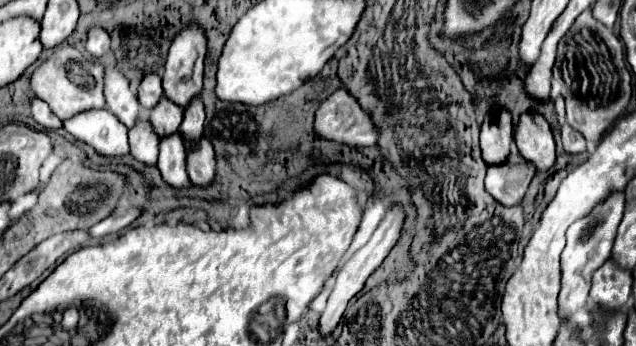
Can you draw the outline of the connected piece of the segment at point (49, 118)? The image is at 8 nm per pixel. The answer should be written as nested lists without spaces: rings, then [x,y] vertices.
[[[33,100],[31,104],[31,116],[37,124],[41,124],[43,128],[49,128],[49,130],[59,130],[63,128],[61,120],[51,112],[51,108],[43,102],[43,100]]]

